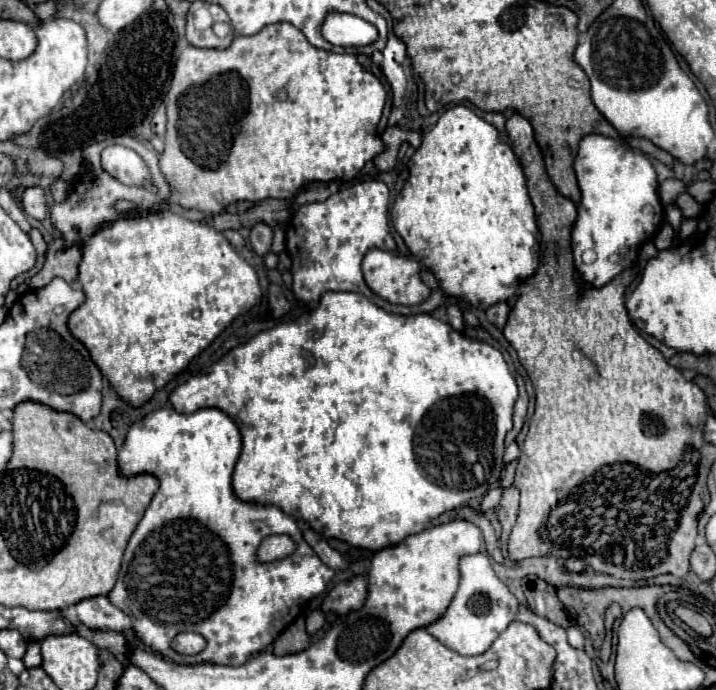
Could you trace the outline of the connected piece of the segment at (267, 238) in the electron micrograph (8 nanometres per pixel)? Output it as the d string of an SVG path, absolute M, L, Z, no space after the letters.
M260 222L260 224L256 224L256 226L250 228L250 244L256 250L256 254L264 256L264 254L270 252L272 234L274 234L272 228L268 224L264 224L264 222Z

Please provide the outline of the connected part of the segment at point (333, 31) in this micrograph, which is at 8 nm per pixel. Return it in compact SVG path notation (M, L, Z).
M328 12L322 24L322 36L334 46L366 46L378 38L378 30L354 14Z

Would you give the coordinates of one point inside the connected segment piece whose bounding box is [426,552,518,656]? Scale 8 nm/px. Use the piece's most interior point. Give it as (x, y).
(470, 631)

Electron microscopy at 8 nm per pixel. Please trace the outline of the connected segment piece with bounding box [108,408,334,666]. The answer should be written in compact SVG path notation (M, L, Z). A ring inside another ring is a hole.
M160 408L130 428L122 450L118 452L118 468L122 476L132 478L138 474L152 474L158 478L160 486L126 546L118 582L108 598L132 618L134 632L146 646L176 664L244 664L252 654L270 646L300 614L300 604L322 594L334 578L334 570L328 568L304 542L292 516L276 506L248 504L234 496L232 472L240 448L240 430L222 410L202 408L194 414L178 414L172 408ZM272 534L292 536L298 542L298 548L282 560L260 564L256 562L256 550L260 542ZM180 632L200 634L206 640L206 648L196 656L172 652L170 642Z

